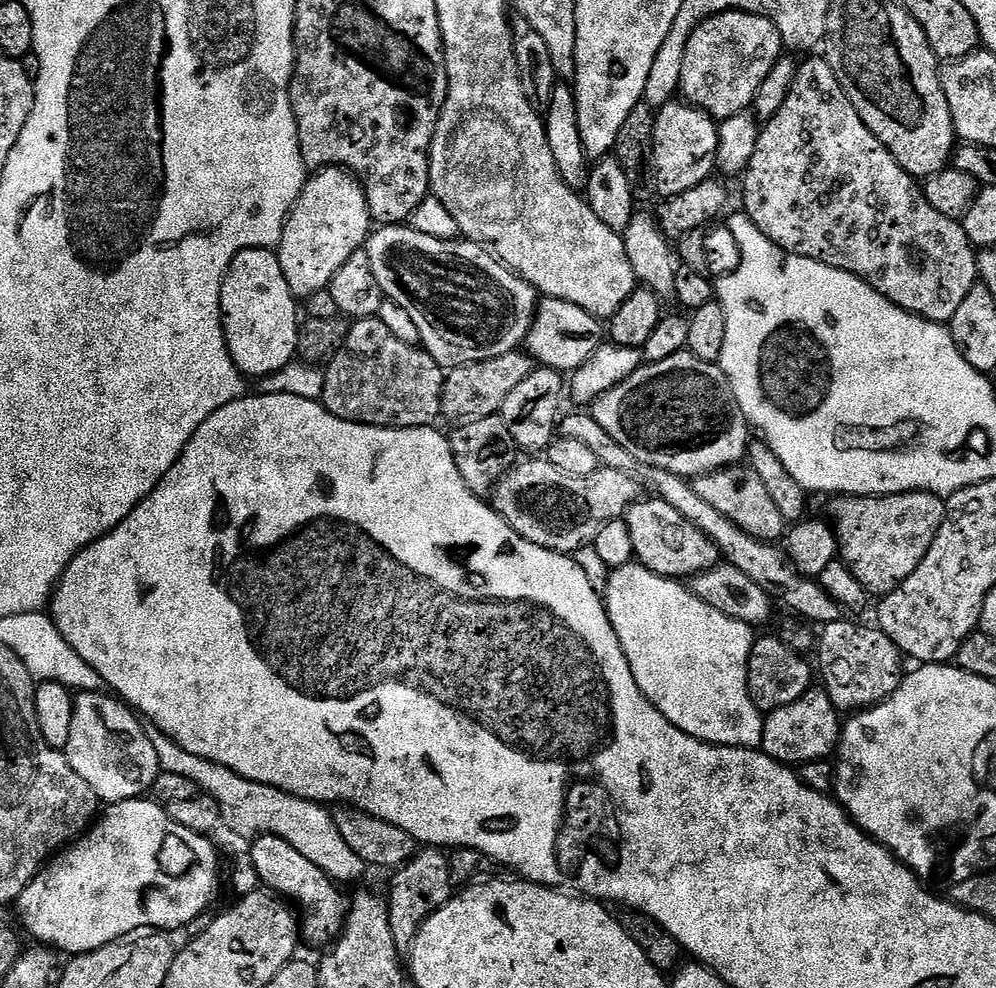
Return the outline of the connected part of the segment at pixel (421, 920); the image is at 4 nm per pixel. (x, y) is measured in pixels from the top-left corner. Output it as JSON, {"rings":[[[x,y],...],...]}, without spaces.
{"rings":[[[425,847],[417,851],[410,863],[395,869],[393,876],[396,877],[392,880],[392,893],[387,893],[386,896],[390,930],[394,930],[394,942],[397,948],[408,950],[412,948],[420,926],[426,922],[426,918],[437,912],[454,895],[449,857],[441,849]]]}

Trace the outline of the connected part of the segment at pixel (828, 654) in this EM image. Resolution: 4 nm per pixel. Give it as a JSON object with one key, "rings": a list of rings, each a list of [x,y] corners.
{"rings":[[[842,618],[823,625],[821,632],[824,633],[818,636],[818,672],[824,675],[822,688],[836,709],[844,714],[863,712],[865,708],[875,708],[889,700],[900,689],[900,681],[906,675],[905,661],[897,644],[879,626],[872,625],[871,628],[868,624],[855,624],[852,620],[855,619]]]}

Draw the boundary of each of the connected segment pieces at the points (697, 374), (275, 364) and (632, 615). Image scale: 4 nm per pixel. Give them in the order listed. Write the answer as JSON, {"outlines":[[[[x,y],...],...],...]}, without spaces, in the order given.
{"outlines":[[[[687,350],[674,354],[674,358],[666,358],[666,362],[645,362],[637,372],[630,374],[630,378],[626,378],[626,382],[596,400],[591,405],[590,415],[596,419],[598,426],[602,426],[602,430],[606,430],[606,434],[626,446],[638,462],[658,466],[658,470],[670,470],[670,474],[685,478],[705,476],[707,472],[716,472],[719,468],[739,465],[748,454],[750,425],[734,398],[726,374],[719,364],[702,362],[702,358]]],[[[247,248],[230,262],[222,282],[220,317],[230,358],[245,377],[272,376],[297,359],[301,321],[296,320],[296,304],[297,297],[293,296],[286,274],[282,274],[279,255],[273,249]]],[[[633,562],[621,568],[611,569],[606,585],[608,617],[618,634],[618,642],[622,642],[622,650],[630,662],[630,670],[634,674],[634,680],[638,682],[638,686],[642,690],[642,694],[671,724],[678,726],[678,730],[682,730],[694,738],[704,740],[707,744],[721,744],[731,748],[759,749],[764,742],[764,716],[754,706],[748,689],[748,659],[750,658],[750,650],[754,639],[753,625],[738,622],[734,618],[726,618],[726,614],[718,614],[718,610],[714,610],[714,606],[706,606],[706,602],[702,602],[691,594],[660,596],[660,584],[662,584],[661,576],[651,572],[645,564]]]]}

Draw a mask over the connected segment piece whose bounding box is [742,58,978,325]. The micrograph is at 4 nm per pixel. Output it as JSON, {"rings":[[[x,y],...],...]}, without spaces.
{"rings":[[[827,59],[808,60],[797,67],[794,86],[790,86],[790,94],[786,102],[782,102],[782,110],[778,110],[778,114],[774,114],[774,118],[767,121],[760,129],[758,146],[754,150],[754,158],[750,158],[750,166],[743,174],[742,183],[744,183],[743,212],[752,219],[754,226],[758,226],[758,230],[762,230],[762,234],[766,234],[766,238],[770,238],[770,242],[774,242],[783,252],[817,260],[826,266],[834,266],[838,270],[854,274],[860,280],[865,280],[874,290],[878,290],[878,294],[882,294],[902,310],[921,316],[923,320],[933,320],[936,324],[947,325],[954,318],[958,306],[962,306],[966,294],[970,294],[970,290],[978,282],[976,271],[978,252],[973,248],[970,238],[966,238],[963,223],[960,220],[951,220],[946,214],[938,214],[938,210],[934,210],[934,206],[926,202],[921,185],[864,125],[858,110],[854,110],[850,98],[846,98],[846,94],[840,88],[838,78]]]}

